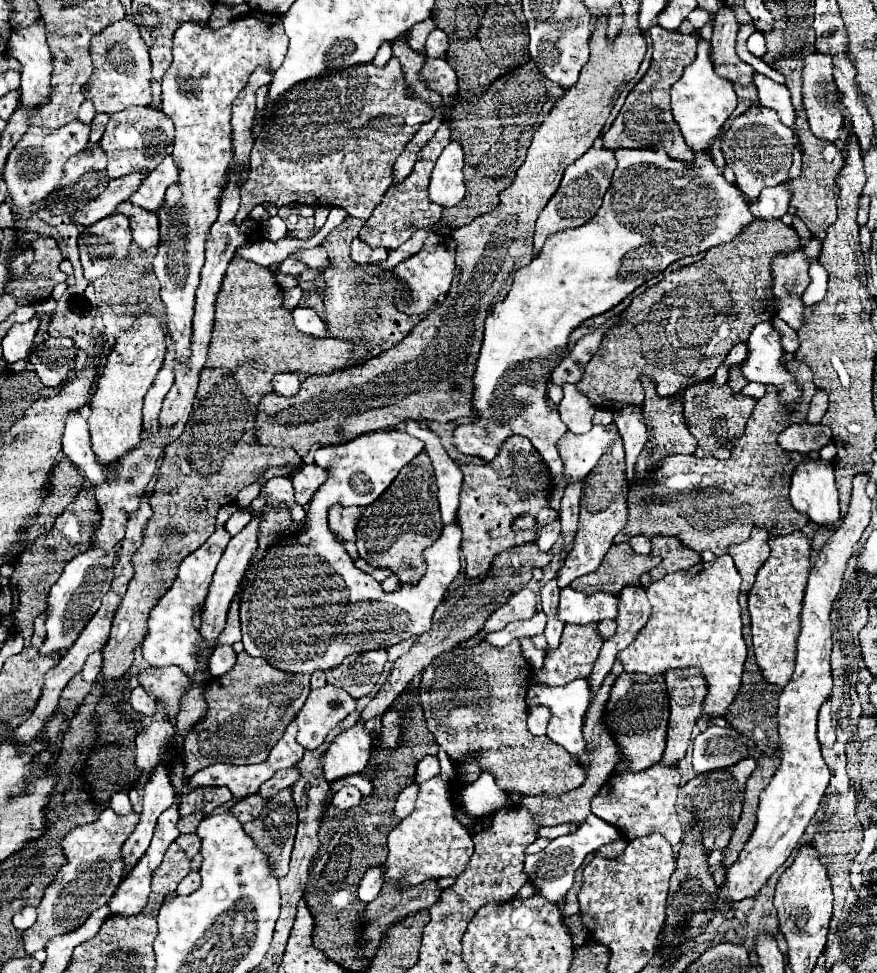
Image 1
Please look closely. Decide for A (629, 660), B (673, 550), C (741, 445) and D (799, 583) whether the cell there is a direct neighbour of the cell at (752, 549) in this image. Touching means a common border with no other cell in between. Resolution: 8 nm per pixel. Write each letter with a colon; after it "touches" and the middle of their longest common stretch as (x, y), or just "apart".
A: touches (737, 570)
B: apart
C: touches (749, 535)
D: touches (761, 565)

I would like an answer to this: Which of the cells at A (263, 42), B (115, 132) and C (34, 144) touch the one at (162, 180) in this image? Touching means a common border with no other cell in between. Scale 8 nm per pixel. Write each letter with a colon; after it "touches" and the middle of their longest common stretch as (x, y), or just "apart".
A: touches (171, 183)
B: touches (158, 164)
C: apart

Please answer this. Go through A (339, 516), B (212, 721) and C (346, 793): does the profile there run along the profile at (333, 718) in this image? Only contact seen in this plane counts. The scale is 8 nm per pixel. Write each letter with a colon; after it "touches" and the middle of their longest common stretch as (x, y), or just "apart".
A: apart
B: touches (303, 705)
C: apart

